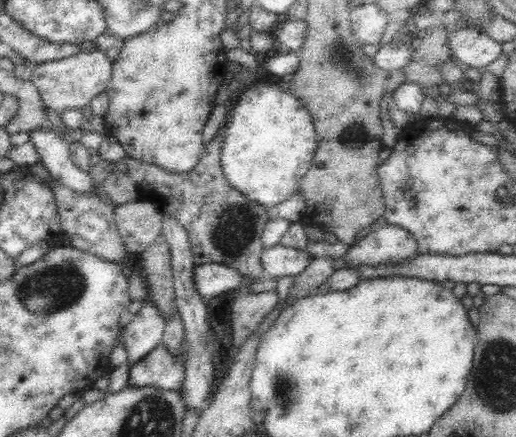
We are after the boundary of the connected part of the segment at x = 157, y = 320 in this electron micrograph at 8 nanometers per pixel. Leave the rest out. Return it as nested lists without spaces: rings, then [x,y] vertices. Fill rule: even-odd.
[[[147,296],[139,313],[122,331],[125,343],[126,359],[129,364],[140,361],[161,343],[166,320],[158,312]]]

